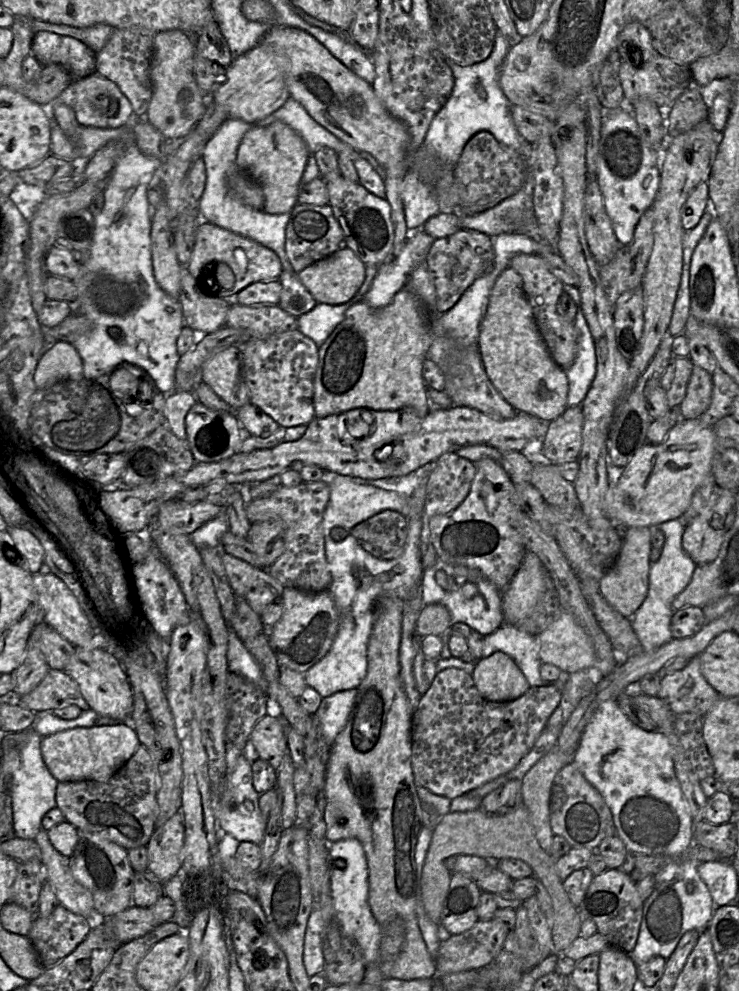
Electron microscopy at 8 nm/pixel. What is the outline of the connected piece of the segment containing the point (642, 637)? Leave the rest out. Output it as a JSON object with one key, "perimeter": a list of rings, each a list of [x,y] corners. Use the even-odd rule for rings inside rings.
{"perimeter":[[[679,519],[668,520],[655,526],[664,533],[664,544],[659,559],[649,566],[647,596],[631,617],[633,629],[645,651],[654,650],[672,639],[672,601],[689,583],[696,566],[682,548],[684,526]]]}

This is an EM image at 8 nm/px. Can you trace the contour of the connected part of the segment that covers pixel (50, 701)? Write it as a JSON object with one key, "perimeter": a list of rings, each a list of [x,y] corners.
{"perimeter":[[[49,669],[44,679],[29,694],[18,698],[18,704],[33,712],[76,705],[82,711],[90,709],[78,684],[65,672]]]}

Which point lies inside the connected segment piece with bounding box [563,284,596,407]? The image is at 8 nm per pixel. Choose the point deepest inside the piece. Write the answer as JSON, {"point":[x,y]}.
{"point":[580,374]}

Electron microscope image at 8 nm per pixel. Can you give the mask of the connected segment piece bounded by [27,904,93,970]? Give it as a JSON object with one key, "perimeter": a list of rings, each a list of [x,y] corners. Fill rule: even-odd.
{"perimeter":[[[61,904],[46,918],[35,915],[27,937],[45,970],[58,965],[70,955],[93,927],[90,918],[67,910]]]}

